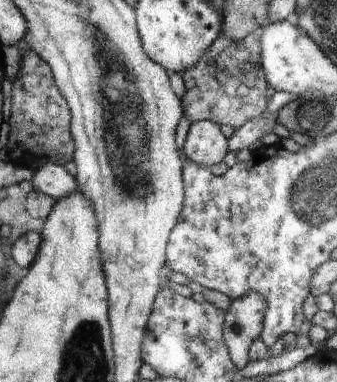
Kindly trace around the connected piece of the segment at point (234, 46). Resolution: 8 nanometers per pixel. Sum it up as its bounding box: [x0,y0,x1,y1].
[181,32,271,129]

